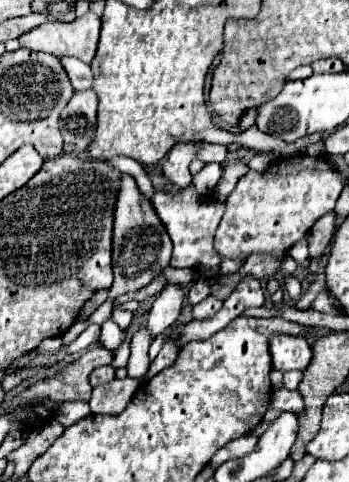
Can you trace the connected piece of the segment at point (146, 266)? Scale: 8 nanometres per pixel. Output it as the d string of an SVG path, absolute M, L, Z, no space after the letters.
M120 176L120 190L116 196L114 210L114 232L112 232L112 268L114 268L114 284L110 288L110 296L118 296L130 290L140 290L150 284L154 278L162 274L172 256L172 240L160 222L152 200L146 198L134 176Z

